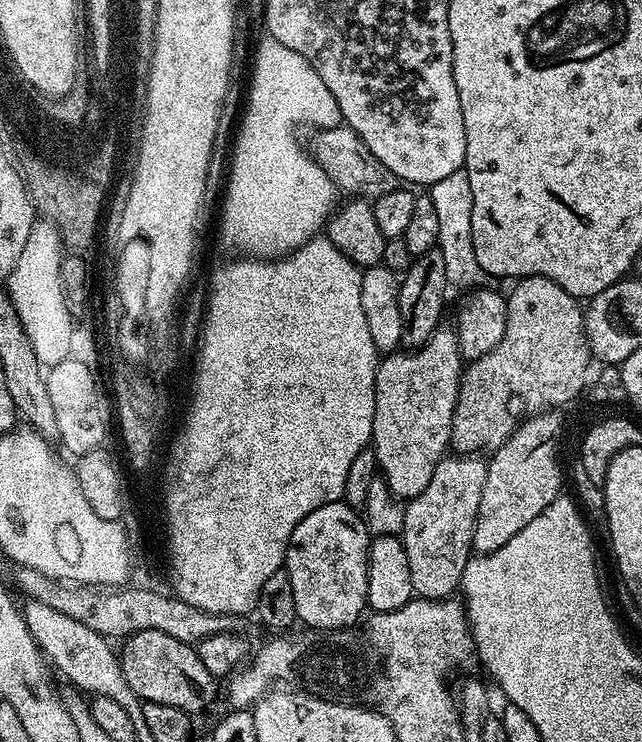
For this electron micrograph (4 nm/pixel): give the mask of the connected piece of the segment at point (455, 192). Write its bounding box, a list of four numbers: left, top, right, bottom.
[430,170,486,290]

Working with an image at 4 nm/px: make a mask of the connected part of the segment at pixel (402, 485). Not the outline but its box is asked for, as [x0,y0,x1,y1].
[370,330,462,502]

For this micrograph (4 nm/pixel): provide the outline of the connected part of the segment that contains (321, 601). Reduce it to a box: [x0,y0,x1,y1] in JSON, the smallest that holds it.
[286,502,369,630]

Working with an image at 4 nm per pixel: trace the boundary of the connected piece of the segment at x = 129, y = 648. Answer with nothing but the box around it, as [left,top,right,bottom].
[118,629,217,714]

